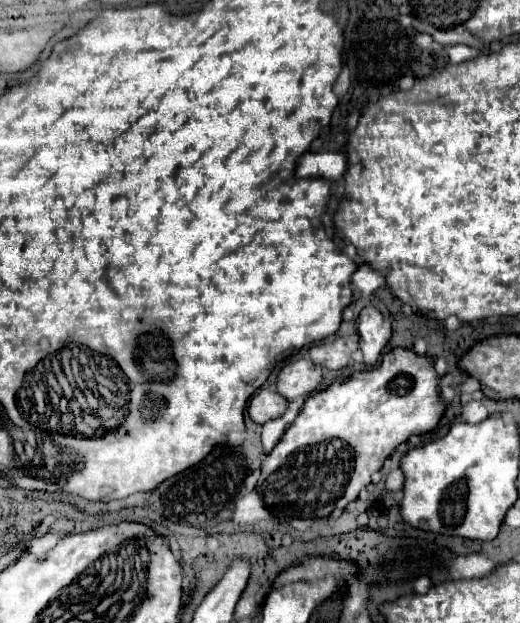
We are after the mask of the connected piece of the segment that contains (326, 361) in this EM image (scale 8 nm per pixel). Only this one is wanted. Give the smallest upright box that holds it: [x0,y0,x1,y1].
[308,335,358,369]

